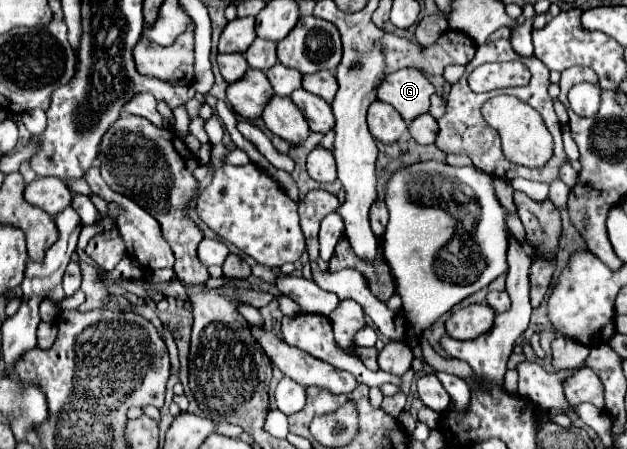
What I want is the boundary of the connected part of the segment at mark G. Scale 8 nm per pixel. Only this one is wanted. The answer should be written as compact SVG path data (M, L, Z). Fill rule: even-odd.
M402 68L384 78L378 86L378 100L388 102L406 122L412 122L428 112L430 96L434 92L434 86L420 70Z

